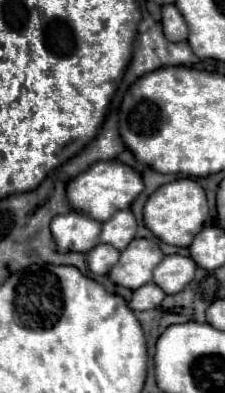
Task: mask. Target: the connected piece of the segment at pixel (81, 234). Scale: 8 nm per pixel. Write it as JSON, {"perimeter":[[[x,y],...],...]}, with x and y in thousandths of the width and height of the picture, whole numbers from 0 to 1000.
{"perimeter":[[[307,537],[289,547],[236,552],[227,593],[244,603],[244,623],[262,639],[387,644],[440,618],[449,567],[396,557],[396,547],[378,542]]]}

